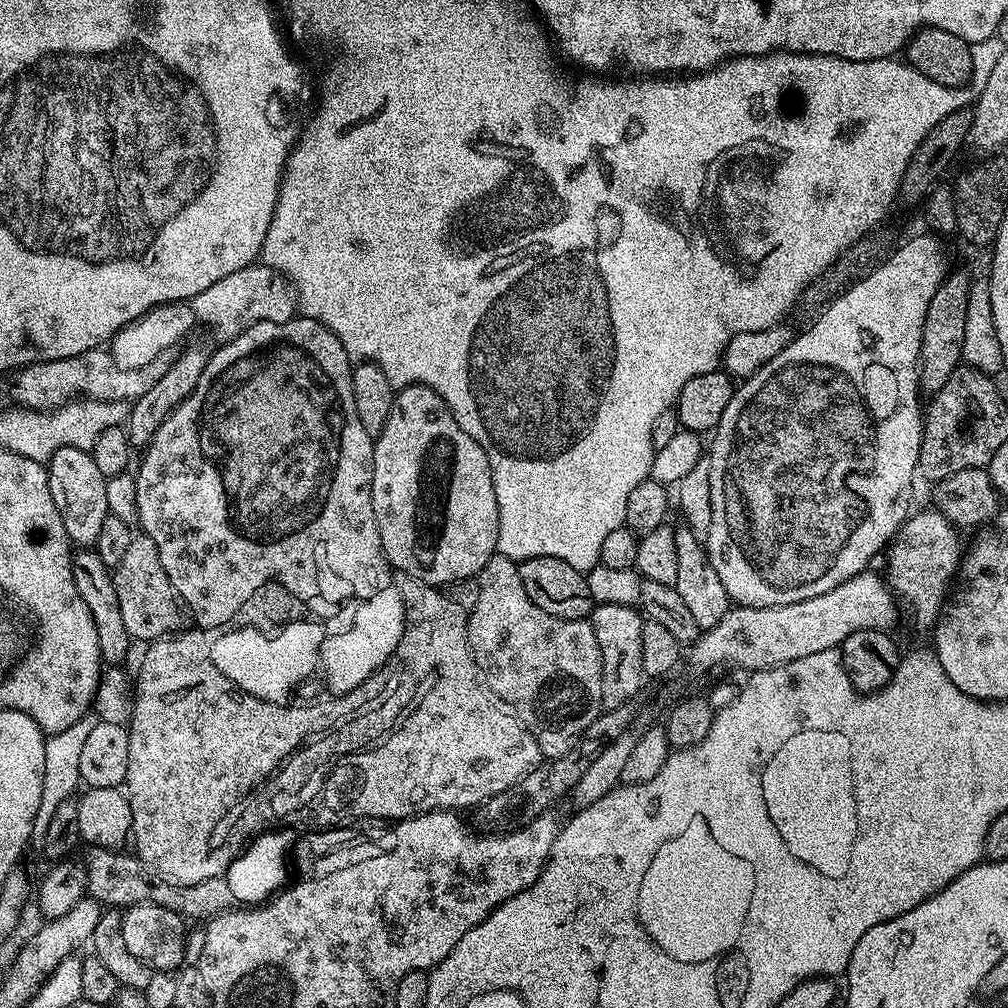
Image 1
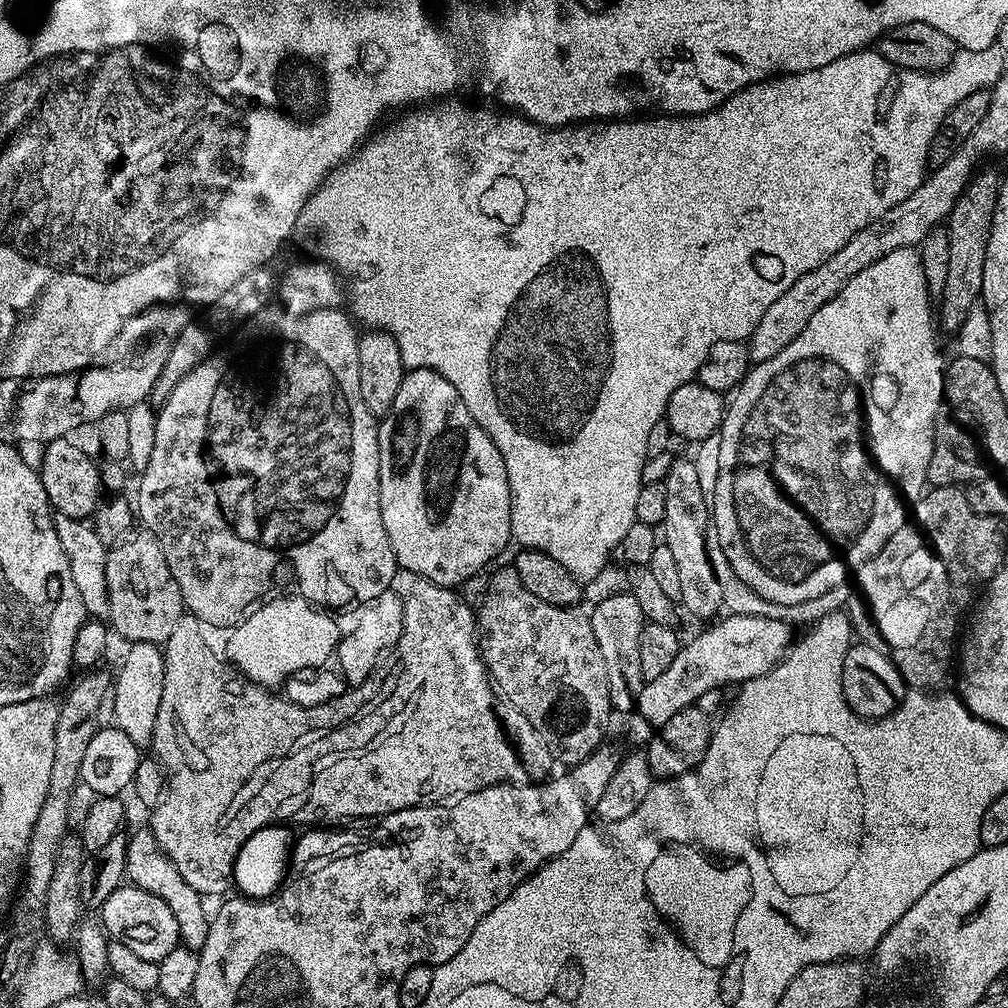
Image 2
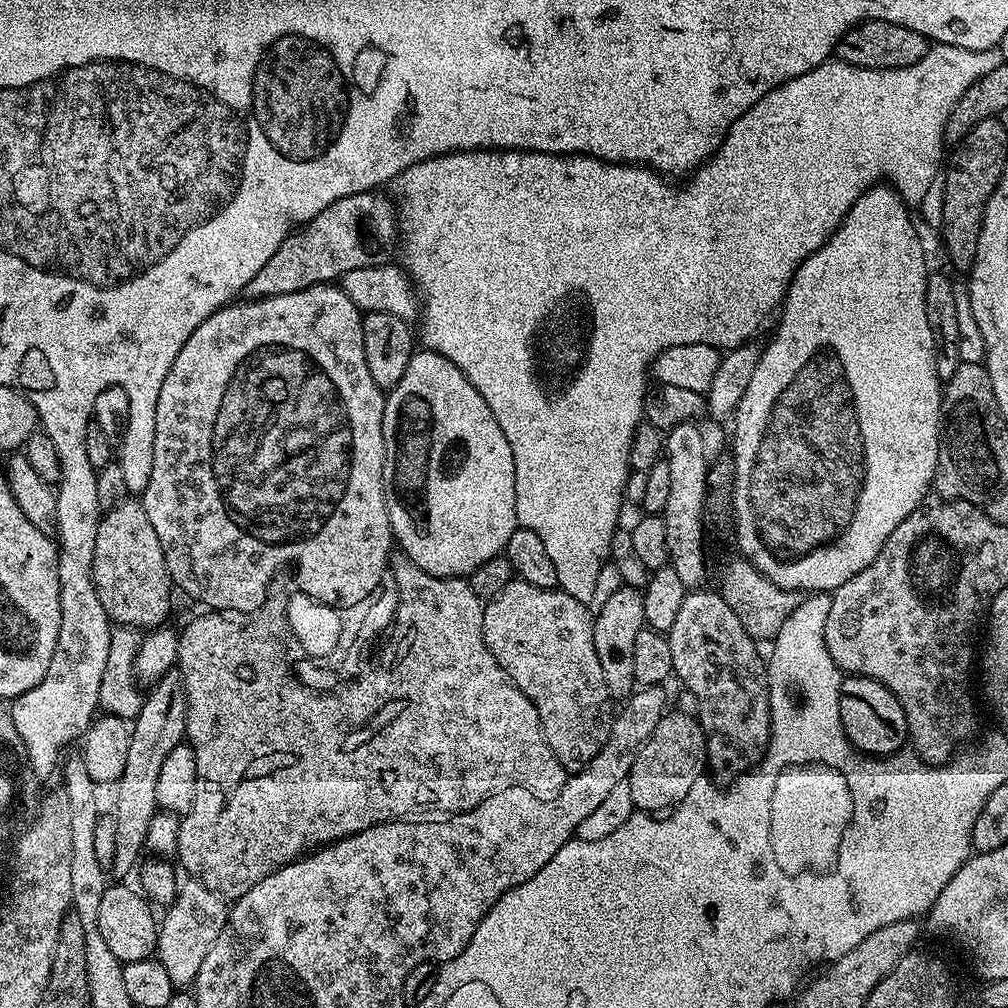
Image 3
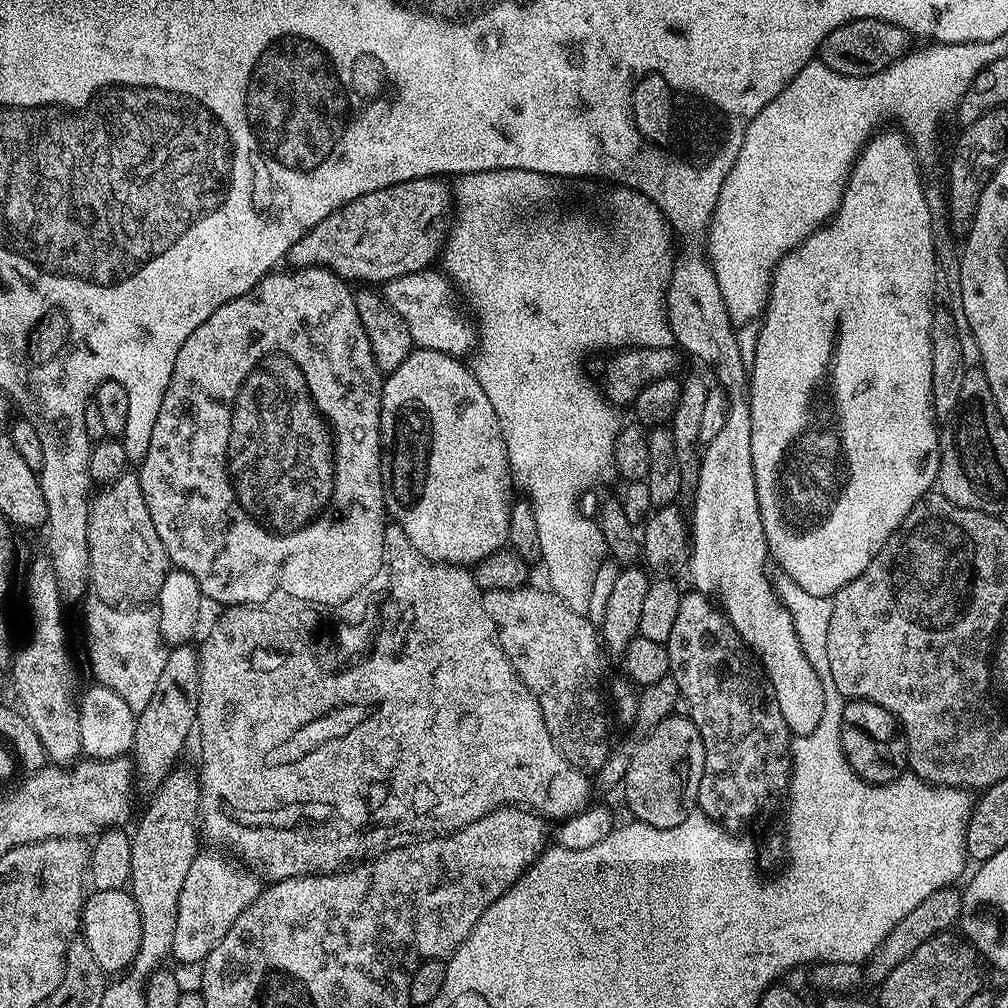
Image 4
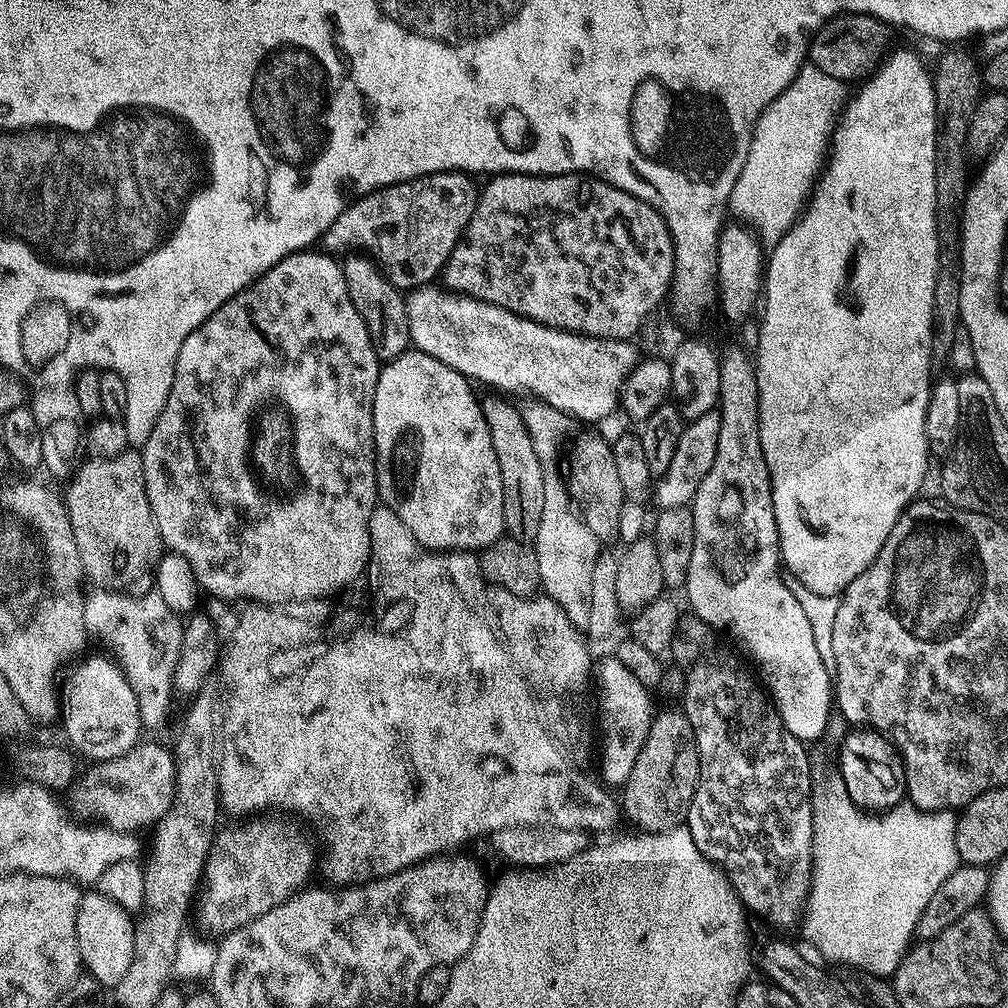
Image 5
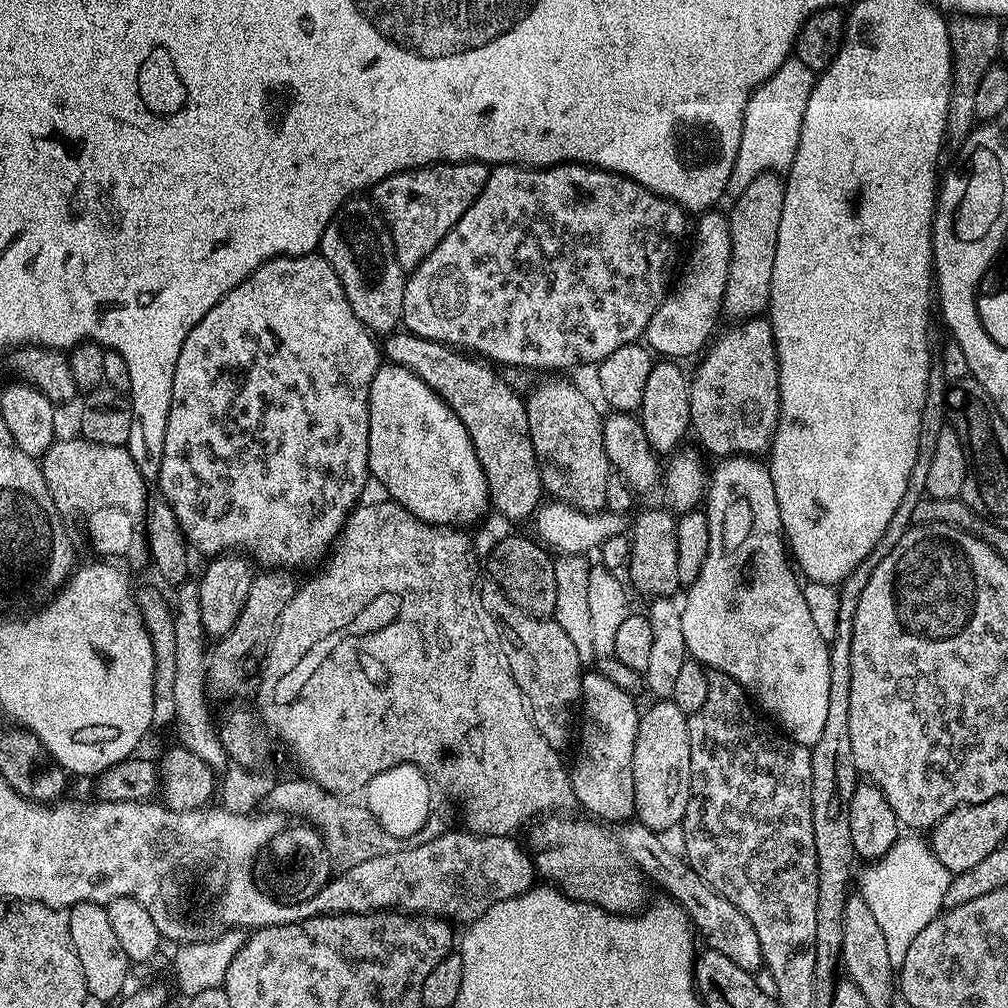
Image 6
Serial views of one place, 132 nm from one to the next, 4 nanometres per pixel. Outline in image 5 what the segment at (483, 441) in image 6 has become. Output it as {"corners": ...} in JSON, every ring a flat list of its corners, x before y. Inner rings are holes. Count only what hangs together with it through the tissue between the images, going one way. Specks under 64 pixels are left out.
{"corners":[[488,394,488,396,482,400,482,409,484,412,484,418,486,420,486,426,490,430,490,442,494,442,494,454,498,457,498,471,502,474,502,514,504,515,504,530,507,535,511,536,514,540,523,540,525,542,535,541,538,534,538,526,542,523,542,514,544,513,544,503,546,502,546,486,544,485,544,464,538,462,538,454,536,453,536,447,534,442,530,438,530,430,528,429,528,422,523,411,519,412,514,405,511,404,511,399,505,398,500,394]]}

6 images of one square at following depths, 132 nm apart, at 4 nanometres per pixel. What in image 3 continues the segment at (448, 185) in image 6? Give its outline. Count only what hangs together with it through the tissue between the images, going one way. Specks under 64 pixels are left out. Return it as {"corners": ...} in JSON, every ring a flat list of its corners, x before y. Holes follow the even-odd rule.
{"corners":[[373,190,330,202,322,214,309,224,300,225,274,250,270,262,246,282,243,299,264,300,267,296,294,294,315,284,339,281,350,270,385,263,398,240,398,209,387,195,380,194]]}

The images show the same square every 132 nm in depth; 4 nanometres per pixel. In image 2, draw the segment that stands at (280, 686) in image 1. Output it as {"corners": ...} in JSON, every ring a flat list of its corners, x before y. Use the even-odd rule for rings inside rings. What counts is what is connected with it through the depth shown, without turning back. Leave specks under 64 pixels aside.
{"corners":[[284,600,273,613,273,617,261,615,253,624,244,624,232,637,226,660,245,677,264,687,288,680,295,668,320,663,327,656,336,639,335,622,317,616,312,609,305,608,299,600]]}

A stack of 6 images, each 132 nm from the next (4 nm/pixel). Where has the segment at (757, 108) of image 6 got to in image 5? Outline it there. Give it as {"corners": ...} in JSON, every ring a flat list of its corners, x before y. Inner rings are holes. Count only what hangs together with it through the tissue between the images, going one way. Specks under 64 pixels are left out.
{"corners":[[811,62,805,63,798,70,794,82,790,82,790,86,786,86,786,90,782,90,782,94,778,94,778,98,774,98,774,102,770,102,758,118,742,174,738,174,738,182,734,182,734,190,728,196,728,206,731,215,736,215,733,217,755,226,765,245,771,246,779,242,796,223,819,171,834,117,845,103,844,88,845,85,838,78,822,74,822,70,818,70,818,66]]}

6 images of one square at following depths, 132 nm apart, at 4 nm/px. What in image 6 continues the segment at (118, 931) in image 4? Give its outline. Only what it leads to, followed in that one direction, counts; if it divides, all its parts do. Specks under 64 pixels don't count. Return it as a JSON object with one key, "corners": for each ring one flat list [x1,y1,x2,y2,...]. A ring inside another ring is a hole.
{"corners":[[82,902,68,909,68,917,70,918,70,938,74,938,74,950,78,950,78,962,82,962,82,974,88,987,89,997,93,1001,112,999,115,1001,125,991,123,988,128,980,130,962,110,926,107,907,103,904]]}

